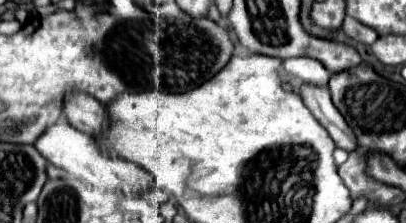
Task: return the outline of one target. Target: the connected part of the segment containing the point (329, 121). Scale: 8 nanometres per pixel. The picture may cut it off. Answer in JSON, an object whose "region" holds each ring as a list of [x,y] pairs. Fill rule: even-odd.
{"region":[[[301,85],[301,99],[307,103],[313,117],[329,131],[331,139],[335,141],[339,149],[345,149],[347,153],[357,151],[355,133],[351,131],[351,127],[347,125],[339,109],[333,105],[327,87],[303,87]]]}

